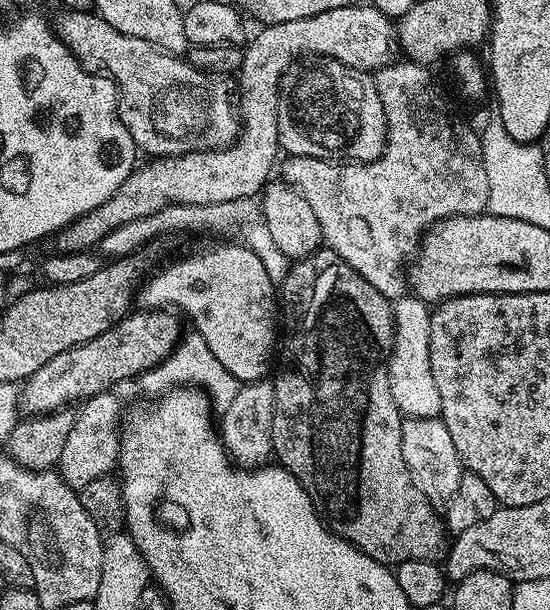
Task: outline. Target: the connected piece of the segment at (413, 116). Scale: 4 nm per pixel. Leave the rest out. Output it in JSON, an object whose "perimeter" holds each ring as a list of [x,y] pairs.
{"perimeter":[[[390,62],[384,68],[377,69],[375,79],[377,89],[379,90],[379,102],[383,102],[383,114],[387,118],[387,138],[385,139],[385,149],[383,154],[377,159],[372,160],[369,164],[354,164],[352,162],[330,162],[320,160],[319,158],[311,158],[310,156],[289,156],[286,164],[282,163],[279,172],[282,172],[284,183],[289,184],[299,194],[303,194],[303,198],[307,198],[307,203],[311,205],[311,210],[315,214],[315,218],[319,218],[319,226],[321,227],[322,241],[335,254],[339,254],[339,258],[343,258],[345,264],[351,265],[359,275],[367,282],[371,282],[371,286],[375,286],[375,290],[379,290],[379,294],[386,296],[389,301],[395,301],[400,296],[406,295],[407,292],[407,265],[417,254],[417,249],[421,247],[421,237],[433,227],[439,220],[446,220],[452,216],[480,216],[488,209],[489,191],[487,190],[487,170],[485,169],[485,159],[483,158],[483,150],[481,149],[481,137],[478,129],[473,129],[471,125],[464,124],[455,113],[449,109],[449,104],[445,101],[445,96],[441,93],[439,85],[433,81],[433,76],[428,67],[423,64],[414,64],[412,62]]]}

